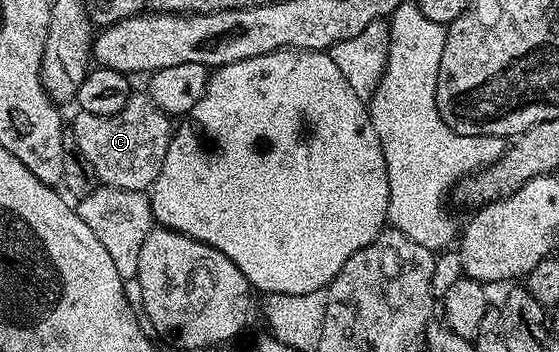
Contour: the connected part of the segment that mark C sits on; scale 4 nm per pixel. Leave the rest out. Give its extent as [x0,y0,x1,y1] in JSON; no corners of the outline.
[70,98,174,192]

